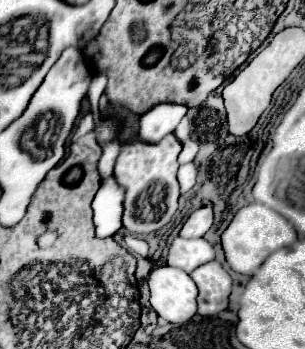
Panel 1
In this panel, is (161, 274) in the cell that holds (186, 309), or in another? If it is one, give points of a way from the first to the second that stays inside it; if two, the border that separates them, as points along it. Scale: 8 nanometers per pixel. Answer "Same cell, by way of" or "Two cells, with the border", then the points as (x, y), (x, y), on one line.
Same cell, by way of (181, 289)

